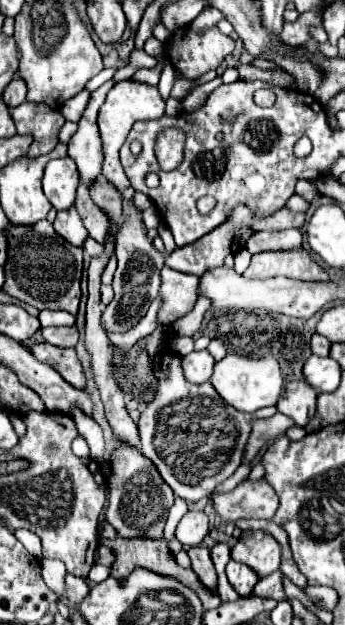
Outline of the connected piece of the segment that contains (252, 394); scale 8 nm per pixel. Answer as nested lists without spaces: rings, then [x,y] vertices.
[[[229,354],[215,364],[215,372],[209,382],[213,384],[217,394],[225,402],[229,402],[235,410],[249,412],[249,414],[253,414],[255,410],[265,408],[265,406],[275,406],[279,400],[279,394],[283,390],[283,376],[279,370],[279,362],[273,356],[253,358],[253,356]]]

